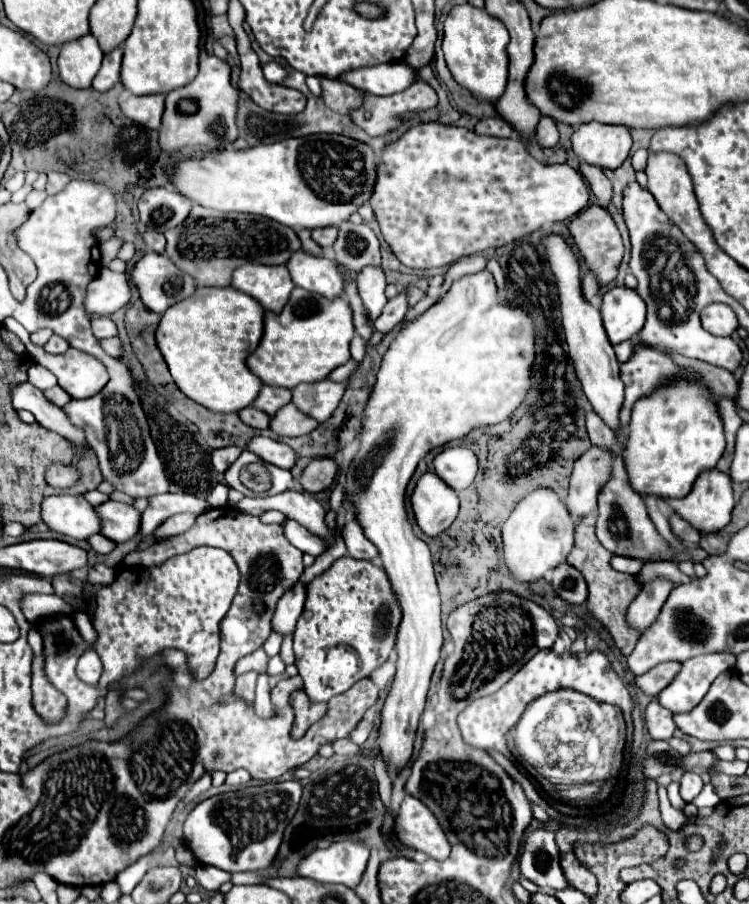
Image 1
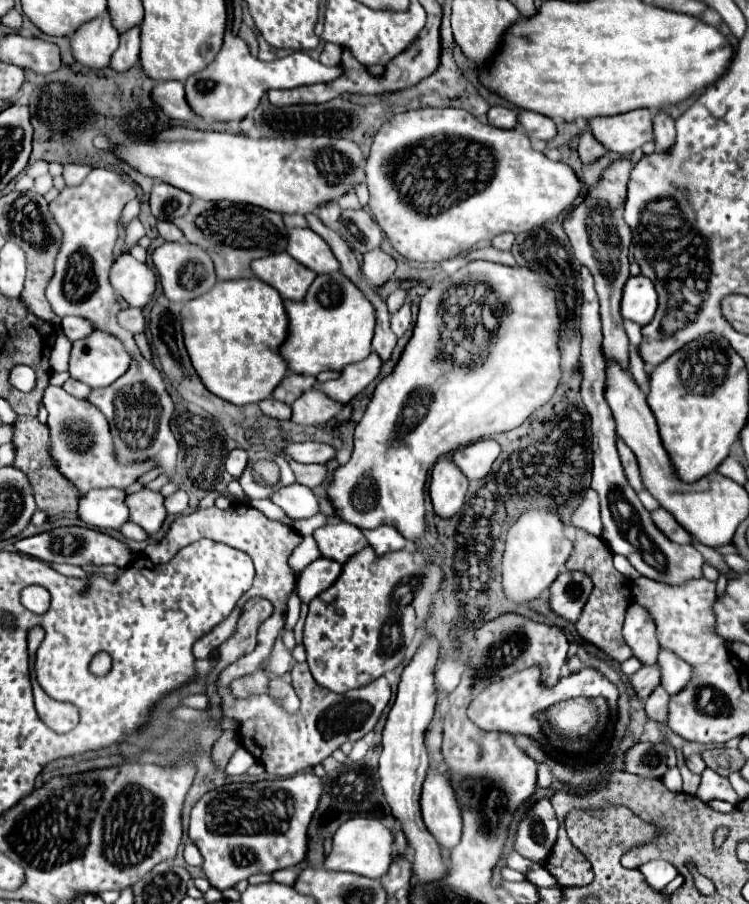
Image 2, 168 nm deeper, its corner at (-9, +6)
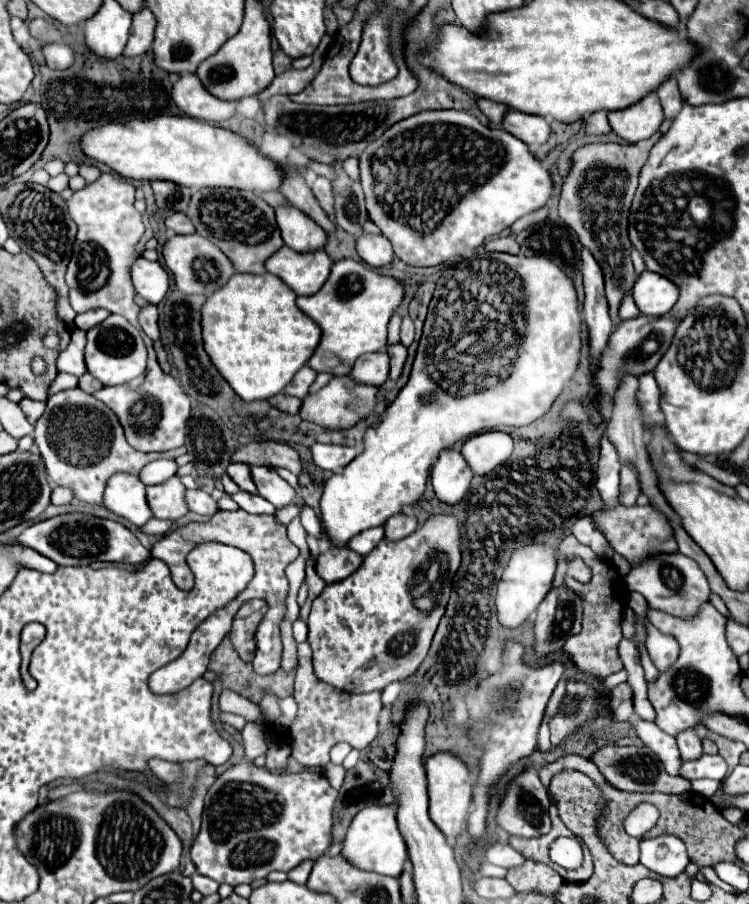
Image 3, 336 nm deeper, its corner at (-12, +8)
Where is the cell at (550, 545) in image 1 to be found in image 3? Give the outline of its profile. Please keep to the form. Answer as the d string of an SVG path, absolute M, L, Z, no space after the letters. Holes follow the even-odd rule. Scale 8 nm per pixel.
M530 541L522 543L514 549L502 579L498 581L498 595L496 595L496 609L498 609L498 619L506 627L518 627L522 625L530 613L536 611L540 601L546 597L546 593L552 589L552 579L556 573L556 549L552 549L546 543Z

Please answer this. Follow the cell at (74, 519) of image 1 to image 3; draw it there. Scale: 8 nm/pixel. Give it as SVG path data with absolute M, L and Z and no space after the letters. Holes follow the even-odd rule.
M116 473L106 483L102 505L110 513L120 515L136 527L140 527L152 517L152 513L148 511L144 489L144 483L136 475Z

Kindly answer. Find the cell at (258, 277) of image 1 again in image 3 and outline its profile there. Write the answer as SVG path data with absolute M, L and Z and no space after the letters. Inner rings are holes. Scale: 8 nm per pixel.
M282 247L266 261L266 271L280 277L296 295L316 293L330 275L332 261L324 251L296 253L290 247Z

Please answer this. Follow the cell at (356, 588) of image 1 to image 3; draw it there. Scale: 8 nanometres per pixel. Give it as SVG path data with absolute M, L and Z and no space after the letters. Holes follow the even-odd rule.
M432 515L414 531L414 535L408 535L406 539L382 539L350 577L326 585L312 603L308 617L308 643L314 651L316 677L348 693L368 693L382 691L388 683L402 681L412 675L424 661L434 631L444 615L458 565L460 529L452 515Z

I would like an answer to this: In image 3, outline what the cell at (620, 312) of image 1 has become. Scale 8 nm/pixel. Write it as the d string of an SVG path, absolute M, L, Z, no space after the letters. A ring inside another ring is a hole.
M644 271L632 289L632 297L642 315L664 315L674 307L678 291L666 277Z

